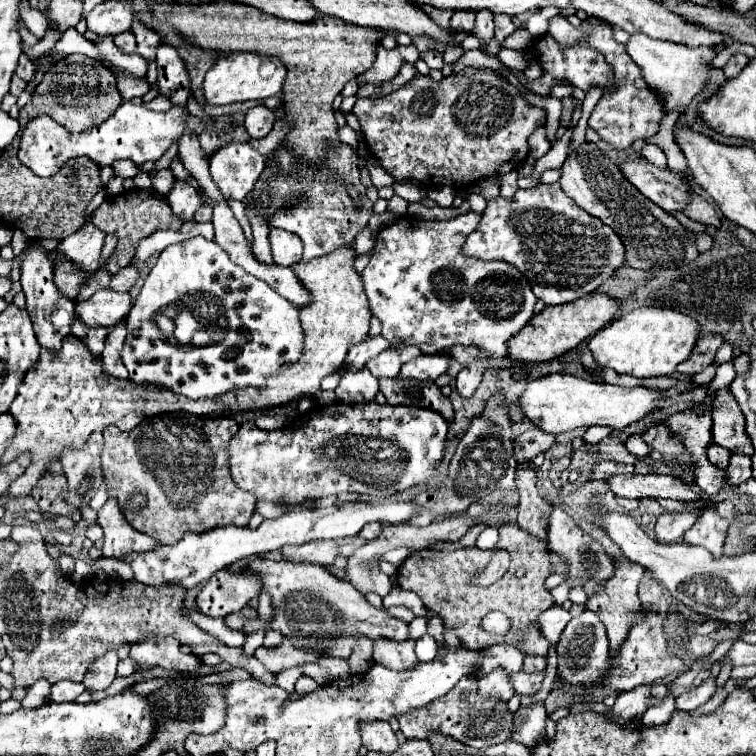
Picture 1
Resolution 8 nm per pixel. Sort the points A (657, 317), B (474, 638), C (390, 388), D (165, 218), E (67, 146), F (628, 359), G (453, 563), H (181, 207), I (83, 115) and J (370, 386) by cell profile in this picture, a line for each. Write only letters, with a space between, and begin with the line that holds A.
A F
B G
C
D
E
H
I
J

